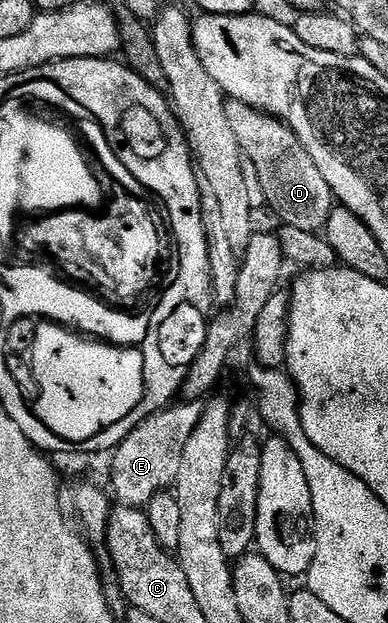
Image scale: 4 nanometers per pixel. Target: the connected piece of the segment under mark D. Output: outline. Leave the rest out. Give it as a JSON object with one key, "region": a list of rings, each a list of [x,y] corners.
{"region":[[[229,101],[226,116],[230,116],[230,128],[238,136],[241,155],[249,158],[258,171],[267,209],[272,209],[283,225],[302,228],[302,232],[323,231],[334,205],[332,189],[295,132],[279,118],[241,102]]]}

